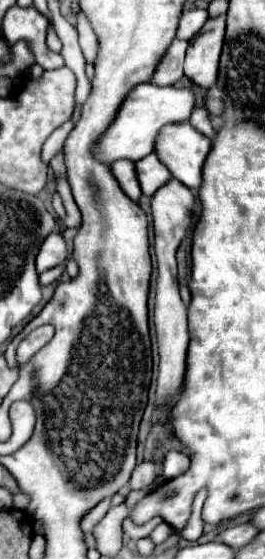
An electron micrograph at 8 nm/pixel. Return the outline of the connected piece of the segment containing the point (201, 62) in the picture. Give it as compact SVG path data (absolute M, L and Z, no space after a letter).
M226 16L208 20L204 28L212 28L212 30L200 32L190 40L186 62L184 62L184 74L202 90L216 86L218 60L224 42L224 26L226 26Z

